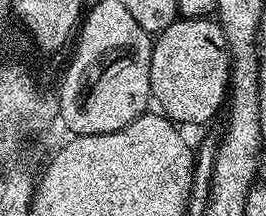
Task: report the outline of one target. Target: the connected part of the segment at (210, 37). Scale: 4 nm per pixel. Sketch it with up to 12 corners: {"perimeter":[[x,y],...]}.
{"perimeter":[[179,16],[150,46],[150,95],[179,126],[223,112],[230,48]]}

